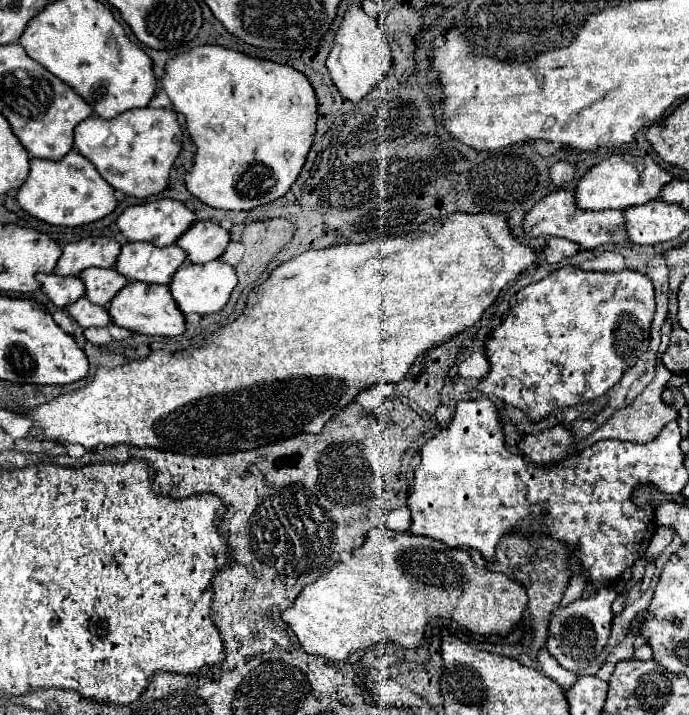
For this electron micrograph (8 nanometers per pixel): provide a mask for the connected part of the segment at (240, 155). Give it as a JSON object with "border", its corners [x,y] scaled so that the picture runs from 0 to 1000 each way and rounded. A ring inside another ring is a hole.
{"border":[[[292,63],[292,66],[283,66],[271,74],[263,74],[263,77],[242,85],[239,105],[234,110],[234,122],[245,133],[251,152],[257,158],[269,161],[271,183],[277,189],[277,197],[286,206],[280,236],[274,242],[269,242],[269,262],[280,276],[286,276],[289,281],[295,281],[303,290],[350,295],[350,292],[367,292],[367,290],[393,284],[393,281],[411,276],[419,267],[419,262],[425,259],[425,253],[431,250],[431,245],[434,245],[434,239],[443,228],[443,217],[451,206],[451,194],[454,194],[454,186],[457,186],[457,127],[454,127],[454,122],[448,119],[448,113],[440,102],[428,99],[419,91],[405,91],[405,88],[396,88],[396,85],[388,85],[388,83],[367,83],[367,80],[358,80],[356,74],[335,71],[335,69],[327,69],[321,63]]]}

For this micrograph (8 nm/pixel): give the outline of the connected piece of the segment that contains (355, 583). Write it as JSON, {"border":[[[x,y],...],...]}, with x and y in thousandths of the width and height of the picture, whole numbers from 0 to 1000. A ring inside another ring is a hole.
{"border":[[[547,737],[530,751],[530,759],[512,771],[504,787],[489,787],[478,801],[469,801],[457,815],[446,818],[428,843],[405,863],[428,883],[434,902],[446,913],[492,924],[504,922],[512,910],[550,899],[576,899],[602,908],[611,902],[617,874],[626,863],[652,863],[669,877],[698,888],[733,888],[756,869],[762,846],[765,832],[753,815],[736,810],[730,801],[689,790],[678,768],[655,768],[623,751]]]}

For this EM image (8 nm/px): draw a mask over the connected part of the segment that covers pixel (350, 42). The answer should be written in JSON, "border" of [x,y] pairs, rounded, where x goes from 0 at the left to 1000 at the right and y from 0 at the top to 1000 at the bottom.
{"border":[[[507,7],[495,38],[486,46],[486,63],[475,80],[475,97],[501,138],[524,141],[567,97],[567,71],[559,55],[559,38],[547,27],[536,24],[521,7]]]}

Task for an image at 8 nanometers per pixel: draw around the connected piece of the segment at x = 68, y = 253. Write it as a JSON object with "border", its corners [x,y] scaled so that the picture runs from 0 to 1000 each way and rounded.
{"border":[[[126,331],[109,340],[97,340],[83,365],[80,382],[115,385],[126,373],[164,373],[176,351],[176,340],[158,331]]]}

